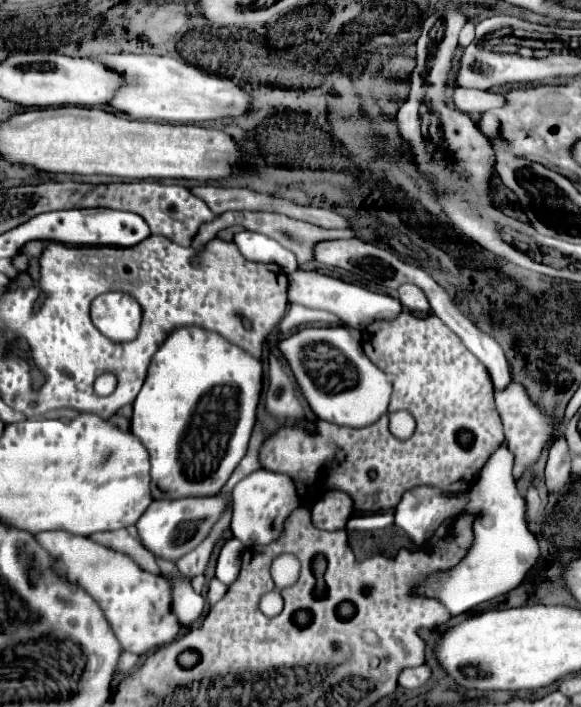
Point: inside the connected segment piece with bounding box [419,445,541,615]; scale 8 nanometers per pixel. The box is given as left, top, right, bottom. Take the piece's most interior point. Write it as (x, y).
(504, 551)

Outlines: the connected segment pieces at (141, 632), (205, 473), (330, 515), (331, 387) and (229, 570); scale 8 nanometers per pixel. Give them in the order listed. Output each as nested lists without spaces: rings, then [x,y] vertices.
[[[47,531],[39,533],[37,541],[59,561],[59,571],[67,575],[71,583],[79,583],[101,605],[125,651],[145,655],[161,649],[179,635],[181,623],[177,615],[173,615],[173,591],[167,577],[143,571],[129,555],[83,535]]]
[[[177,327],[153,355],[147,379],[133,401],[131,431],[151,455],[155,499],[181,499],[221,491],[247,453],[255,425],[261,361],[201,327]]]
[[[327,491],[313,505],[313,525],[315,527],[335,527],[345,529],[353,515],[353,501],[343,491]]]
[[[305,327],[281,341],[281,353],[287,357],[305,399],[319,419],[365,427],[387,411],[393,393],[391,379],[369,361],[347,327]]]
[[[229,539],[217,559],[217,579],[225,585],[231,585],[241,569],[241,553],[243,553],[243,543],[239,539]]]

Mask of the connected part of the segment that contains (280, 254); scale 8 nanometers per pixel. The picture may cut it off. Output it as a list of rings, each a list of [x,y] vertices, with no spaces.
[[[243,231],[243,233],[237,233],[233,241],[239,247],[241,255],[249,261],[277,263],[283,267],[285,273],[293,273],[297,269],[295,255],[289,249],[285,249],[283,245],[279,245],[277,241],[269,239],[267,235]]]

